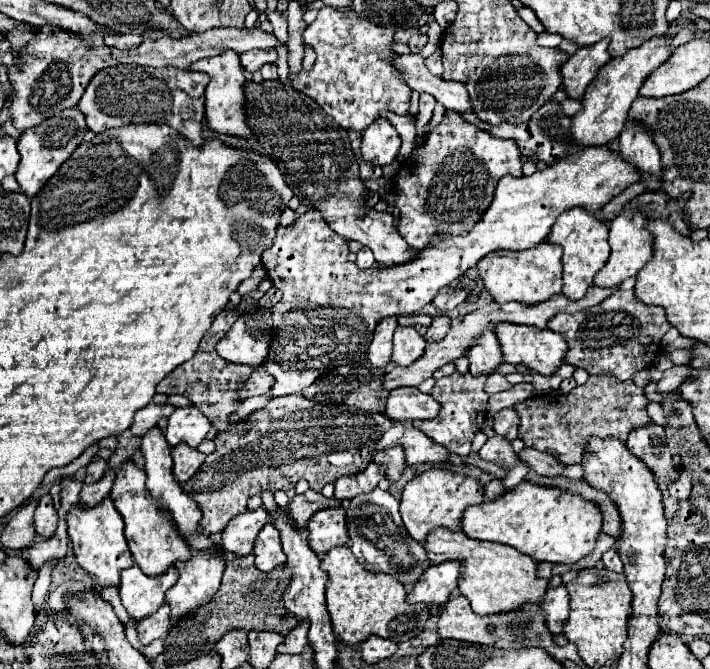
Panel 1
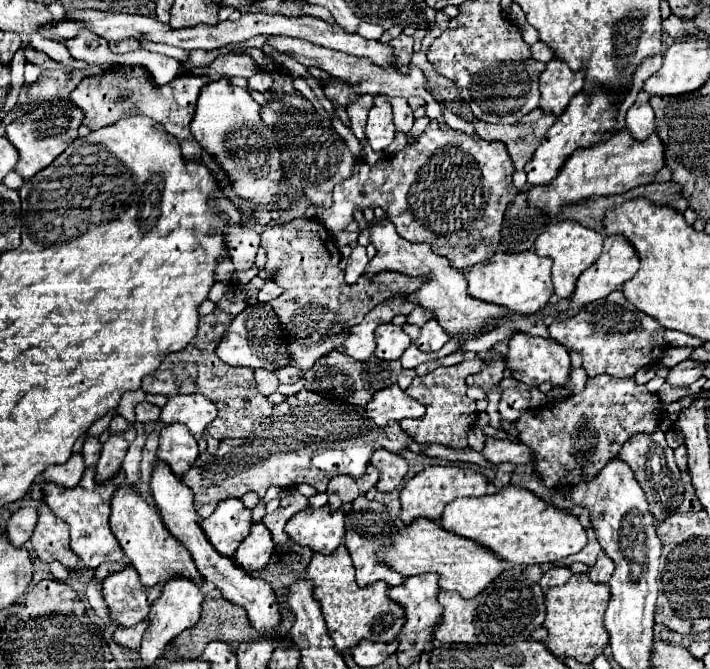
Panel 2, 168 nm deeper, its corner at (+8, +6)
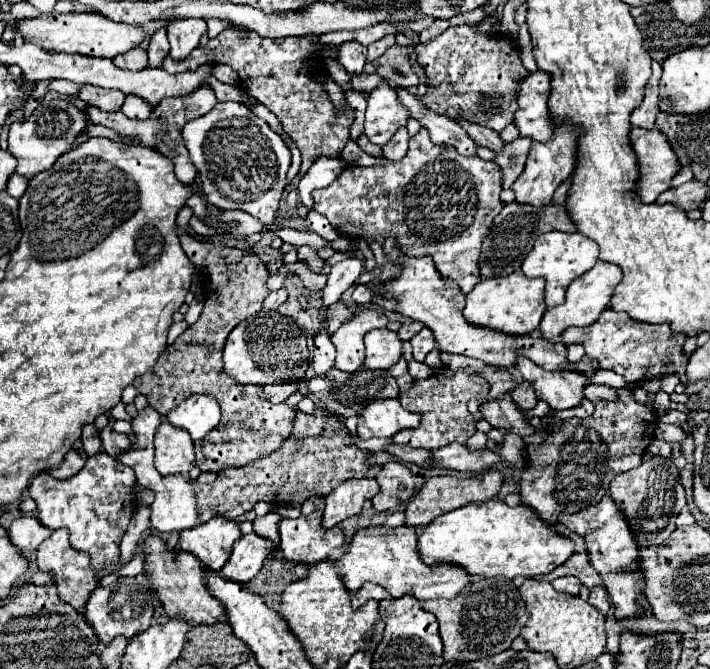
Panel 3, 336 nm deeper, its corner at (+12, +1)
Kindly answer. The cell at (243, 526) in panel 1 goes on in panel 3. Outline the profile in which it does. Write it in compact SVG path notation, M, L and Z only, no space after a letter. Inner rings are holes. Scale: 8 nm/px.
M222 516L180 532L176 552L190 552L200 558L210 570L218 572L230 558L232 544L242 536L240 526Z

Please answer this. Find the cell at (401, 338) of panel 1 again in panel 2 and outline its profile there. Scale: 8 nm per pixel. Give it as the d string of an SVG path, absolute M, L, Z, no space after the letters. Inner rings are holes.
M384 323L376 329L376 357L380 359L400 359L400 355L410 347L412 339L404 333L400 325Z

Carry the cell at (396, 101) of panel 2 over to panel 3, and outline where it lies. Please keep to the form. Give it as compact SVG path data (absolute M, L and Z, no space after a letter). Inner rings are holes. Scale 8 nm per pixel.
M406 128L398 130L392 136L392 140L382 146L382 156L388 158L388 160L402 160L404 154L406 154L406 150L408 150L408 140L410 140L408 130Z

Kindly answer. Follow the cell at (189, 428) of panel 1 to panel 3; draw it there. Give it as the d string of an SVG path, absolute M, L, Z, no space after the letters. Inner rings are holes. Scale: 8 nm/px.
M194 394L178 404L166 418L176 428L190 432L194 440L202 440L220 424L220 404L212 396Z

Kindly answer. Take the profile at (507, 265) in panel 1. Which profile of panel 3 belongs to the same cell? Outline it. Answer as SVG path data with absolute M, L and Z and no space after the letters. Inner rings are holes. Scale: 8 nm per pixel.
M514 272L506 278L482 280L470 294L466 294L464 318L474 326L484 326L510 336L526 336L540 326L544 312L544 280L526 278L524 274Z

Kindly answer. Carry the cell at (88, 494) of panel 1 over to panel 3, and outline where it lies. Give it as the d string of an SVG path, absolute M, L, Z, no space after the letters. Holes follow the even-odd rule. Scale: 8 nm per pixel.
M110 424L100 432L100 438L102 438L104 452L110 454L112 458L118 458L118 454L122 454L122 452L130 446L128 436L126 436L126 434L118 434L118 432L114 432L114 428L112 428Z

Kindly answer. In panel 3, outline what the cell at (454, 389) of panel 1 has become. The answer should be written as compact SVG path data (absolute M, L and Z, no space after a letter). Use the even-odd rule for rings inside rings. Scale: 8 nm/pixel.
M459 370L448 377L445 374L433 375L426 380L414 380L412 388L400 394L400 404L420 414L420 426L414 430L402 430L394 434L394 444L408 444L412 448L436 450L452 442L466 444L466 440L476 432L476 420L468 412L468 402L474 397L487 397L490 385L474 370Z

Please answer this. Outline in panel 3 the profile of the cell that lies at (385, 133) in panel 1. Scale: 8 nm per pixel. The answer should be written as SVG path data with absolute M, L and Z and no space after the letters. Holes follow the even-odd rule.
M380 82L380 86L376 86L368 96L364 134L372 144L384 146L396 130L406 126L408 118L410 114L400 102L396 90L386 82Z

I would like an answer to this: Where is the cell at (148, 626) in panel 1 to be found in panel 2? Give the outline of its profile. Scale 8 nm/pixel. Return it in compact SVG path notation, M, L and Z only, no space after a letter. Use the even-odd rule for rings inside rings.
M144 619L142 623L138 623L134 627L118 627L114 631L114 641L122 647L138 649L140 641L142 641L142 635L144 635L144 629L148 629L148 619Z

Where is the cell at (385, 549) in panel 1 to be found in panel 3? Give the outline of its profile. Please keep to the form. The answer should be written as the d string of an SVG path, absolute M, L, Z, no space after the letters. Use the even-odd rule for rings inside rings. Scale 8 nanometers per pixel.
M364 584L356 594L352 594L352 608L360 608L368 600L380 602L380 600L388 600L388 598L390 598L390 594L384 588L376 586L376 584Z

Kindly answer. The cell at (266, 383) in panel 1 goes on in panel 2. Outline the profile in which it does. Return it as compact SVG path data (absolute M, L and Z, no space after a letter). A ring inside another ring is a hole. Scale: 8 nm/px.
M256 369L256 371L254 371L254 377L256 377L256 387L260 389L262 395L270 395L270 393L276 391L278 379L276 379L274 371L268 371L268 369Z

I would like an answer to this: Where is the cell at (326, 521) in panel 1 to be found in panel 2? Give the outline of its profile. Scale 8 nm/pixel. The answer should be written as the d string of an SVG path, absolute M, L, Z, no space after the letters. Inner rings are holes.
M328 505L300 511L288 521L286 533L294 543L328 555L344 539L344 513L340 509L330 511Z

